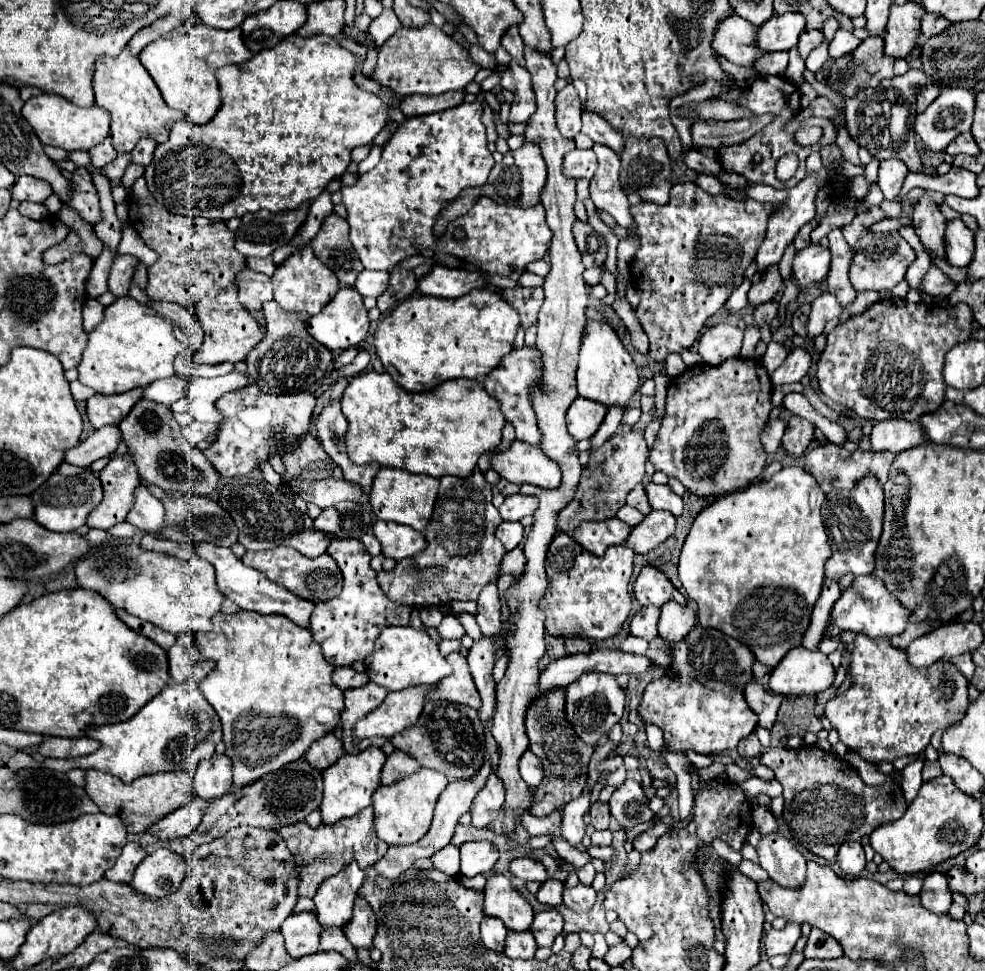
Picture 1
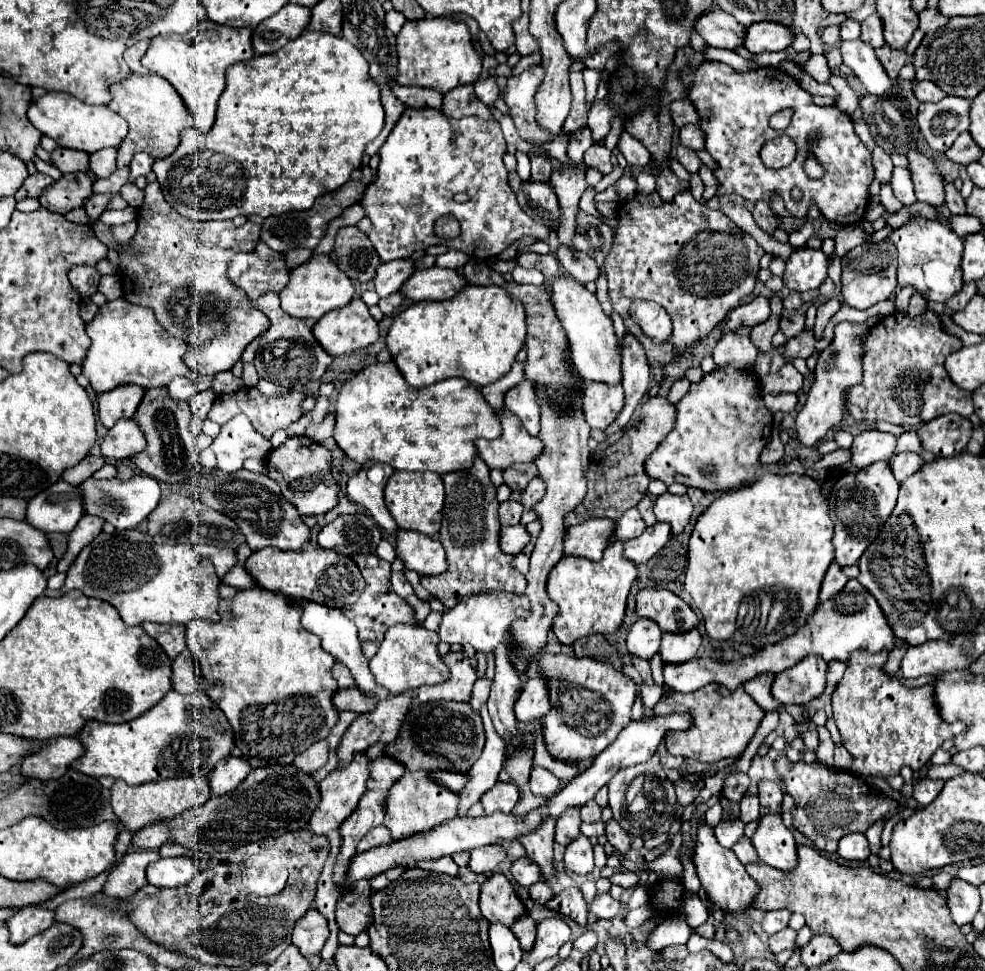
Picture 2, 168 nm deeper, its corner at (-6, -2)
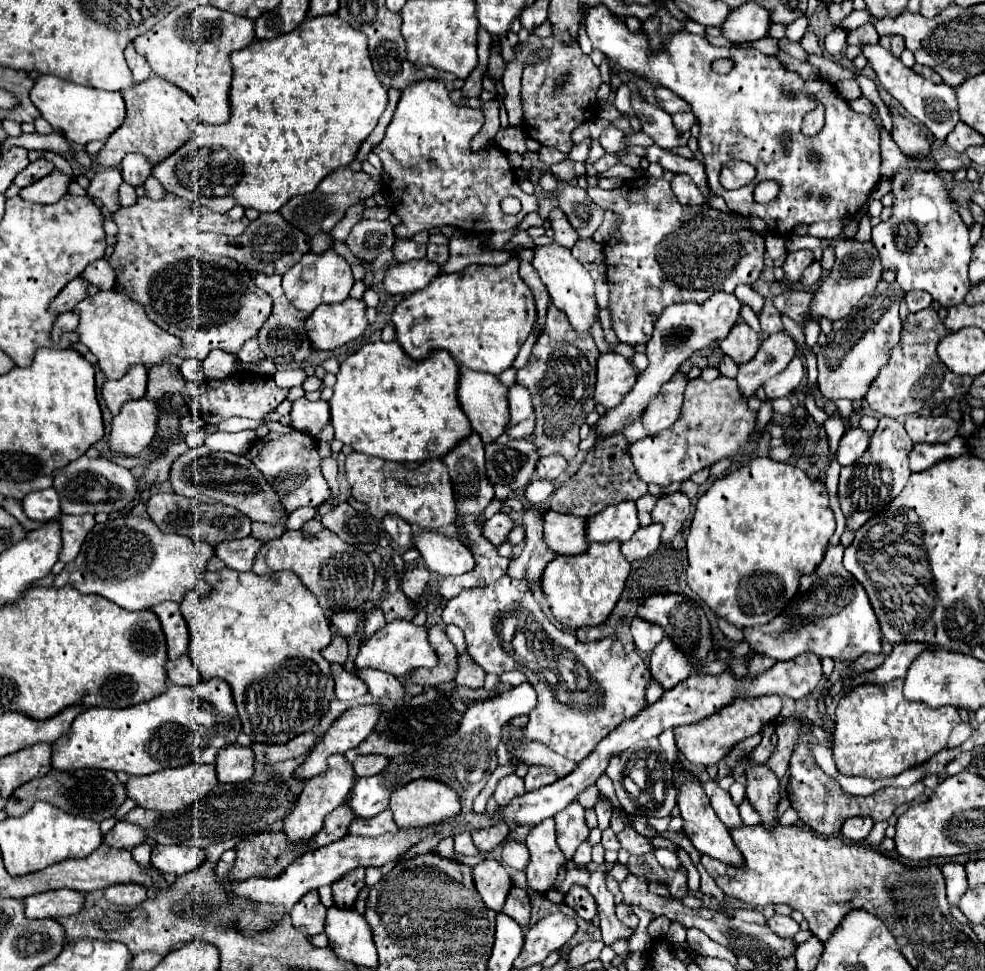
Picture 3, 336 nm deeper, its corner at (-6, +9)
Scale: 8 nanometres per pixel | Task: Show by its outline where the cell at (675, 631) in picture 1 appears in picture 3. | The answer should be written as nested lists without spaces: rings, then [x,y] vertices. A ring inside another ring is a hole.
[[[665,638],[651,652],[649,670],[653,680],[657,680],[665,690],[669,690],[693,674],[693,660],[689,660],[683,652],[675,648],[669,638]]]

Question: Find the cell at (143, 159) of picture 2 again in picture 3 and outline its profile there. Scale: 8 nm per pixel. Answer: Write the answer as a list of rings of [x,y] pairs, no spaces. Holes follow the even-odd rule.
[[[127,154],[121,162],[123,180],[131,186],[141,186],[151,176],[151,164],[141,154]]]

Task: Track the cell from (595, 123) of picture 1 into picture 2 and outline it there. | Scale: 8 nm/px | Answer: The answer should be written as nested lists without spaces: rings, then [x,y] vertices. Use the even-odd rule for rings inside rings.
[[[627,131],[621,133],[619,143],[617,143],[617,149],[619,149],[619,153],[625,157],[627,165],[645,167],[645,165],[649,163],[649,151],[641,145],[641,141],[633,139]]]

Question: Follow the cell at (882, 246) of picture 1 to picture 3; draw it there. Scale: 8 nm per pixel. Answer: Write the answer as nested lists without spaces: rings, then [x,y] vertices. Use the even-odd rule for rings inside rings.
[[[843,240],[839,244],[835,244],[835,264],[831,268],[831,272],[827,274],[827,278],[819,284],[819,288],[813,294],[813,300],[809,304],[809,314],[805,322],[799,322],[799,328],[805,328],[807,322],[821,322],[821,318],[827,318],[831,322],[841,320],[843,316],[849,314],[849,310],[853,306],[857,306],[857,302],[875,290],[877,282],[881,280],[881,262],[879,262],[879,254],[877,248],[873,246],[873,242],[857,242],[857,240]]]

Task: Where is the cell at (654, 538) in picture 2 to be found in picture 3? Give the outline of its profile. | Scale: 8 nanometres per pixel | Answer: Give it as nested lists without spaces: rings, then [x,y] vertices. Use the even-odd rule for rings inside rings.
[[[651,524],[647,528],[639,528],[631,540],[621,544],[623,556],[633,562],[633,560],[643,560],[649,554],[653,554],[661,544],[661,524]]]

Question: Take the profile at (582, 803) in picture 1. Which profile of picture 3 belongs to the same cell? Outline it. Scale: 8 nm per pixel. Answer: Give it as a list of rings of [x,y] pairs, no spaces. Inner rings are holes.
[[[583,842],[583,844],[577,848],[577,852],[575,852],[575,856],[573,856],[573,862],[575,862],[577,866],[587,866],[587,864],[591,862],[591,844],[589,844],[589,842]]]

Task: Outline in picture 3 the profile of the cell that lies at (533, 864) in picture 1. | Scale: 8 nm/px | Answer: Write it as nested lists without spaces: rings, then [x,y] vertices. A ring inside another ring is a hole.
[[[507,840],[503,846],[503,862],[511,868],[525,870],[525,866],[529,864],[529,852],[527,852],[525,844],[517,842],[517,840]]]

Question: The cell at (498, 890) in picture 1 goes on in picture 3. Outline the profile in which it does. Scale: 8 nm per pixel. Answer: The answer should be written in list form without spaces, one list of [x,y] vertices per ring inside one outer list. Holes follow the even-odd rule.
[[[487,858],[473,868],[473,882],[485,906],[495,912],[501,912],[505,898],[513,886],[507,870],[497,860]]]

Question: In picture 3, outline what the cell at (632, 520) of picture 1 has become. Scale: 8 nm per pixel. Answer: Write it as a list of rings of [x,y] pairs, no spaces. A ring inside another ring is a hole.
[[[621,502],[601,510],[597,516],[587,518],[587,542],[629,540],[639,528],[635,502]]]

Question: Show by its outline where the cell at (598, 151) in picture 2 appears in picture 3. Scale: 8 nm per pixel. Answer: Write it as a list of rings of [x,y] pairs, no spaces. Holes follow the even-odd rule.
[[[609,126],[609,128],[605,128],[605,130],[601,132],[599,142],[601,142],[601,146],[603,146],[609,154],[617,154],[619,150],[625,148],[625,132],[619,130],[619,128],[615,128],[615,126]]]

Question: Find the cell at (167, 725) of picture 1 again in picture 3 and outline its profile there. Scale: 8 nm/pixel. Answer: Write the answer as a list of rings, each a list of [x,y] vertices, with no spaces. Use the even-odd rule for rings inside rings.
[[[221,678],[199,682],[197,686],[169,686],[165,694],[129,708],[89,708],[81,712],[71,728],[53,742],[51,764],[55,770],[79,770],[79,768],[103,768],[113,772],[127,772],[131,776],[155,774],[165,768],[187,766],[191,762],[213,764],[217,752],[225,744],[233,744],[241,732],[241,720],[233,704],[229,684]]]

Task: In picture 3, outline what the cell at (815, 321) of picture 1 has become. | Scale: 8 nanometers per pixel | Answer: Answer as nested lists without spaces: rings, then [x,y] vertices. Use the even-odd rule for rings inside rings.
[[[787,332],[771,334],[759,348],[757,356],[739,366],[737,384],[741,388],[741,396],[749,400],[771,376],[785,370],[795,354],[795,342]]]

